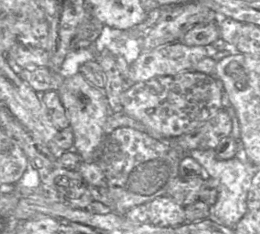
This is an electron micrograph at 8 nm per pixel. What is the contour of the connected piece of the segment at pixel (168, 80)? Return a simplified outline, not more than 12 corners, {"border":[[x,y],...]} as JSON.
{"border":[[189,70],[127,84],[123,113],[167,141],[223,110],[223,86]]}

